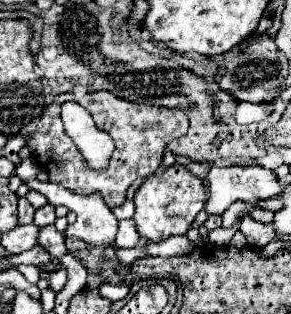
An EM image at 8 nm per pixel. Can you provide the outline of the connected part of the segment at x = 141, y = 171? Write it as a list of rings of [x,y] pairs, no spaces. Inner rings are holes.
[[[97,91],[97,93],[87,93],[83,97],[75,97],[73,93],[57,95],[49,107],[45,107],[43,115],[33,119],[33,123],[25,125],[21,129],[23,135],[31,135],[27,145],[33,149],[33,159],[49,173],[49,181],[61,183],[67,189],[71,189],[77,195],[91,195],[91,193],[101,193],[105,203],[109,207],[117,207],[125,203],[125,193],[127,187],[137,179],[137,177],[149,177],[157,171],[163,159],[163,149],[171,139],[177,139],[185,135],[189,129],[189,119],[181,109],[161,109],[161,107],[149,107],[143,103],[131,103],[123,101],[107,91]],[[67,101],[75,101],[81,107],[85,107],[95,125],[103,131],[107,131],[115,143],[115,151],[109,159],[107,169],[103,171],[93,171],[77,145],[71,141],[71,137],[65,133],[63,121],[61,121],[61,105]]]

